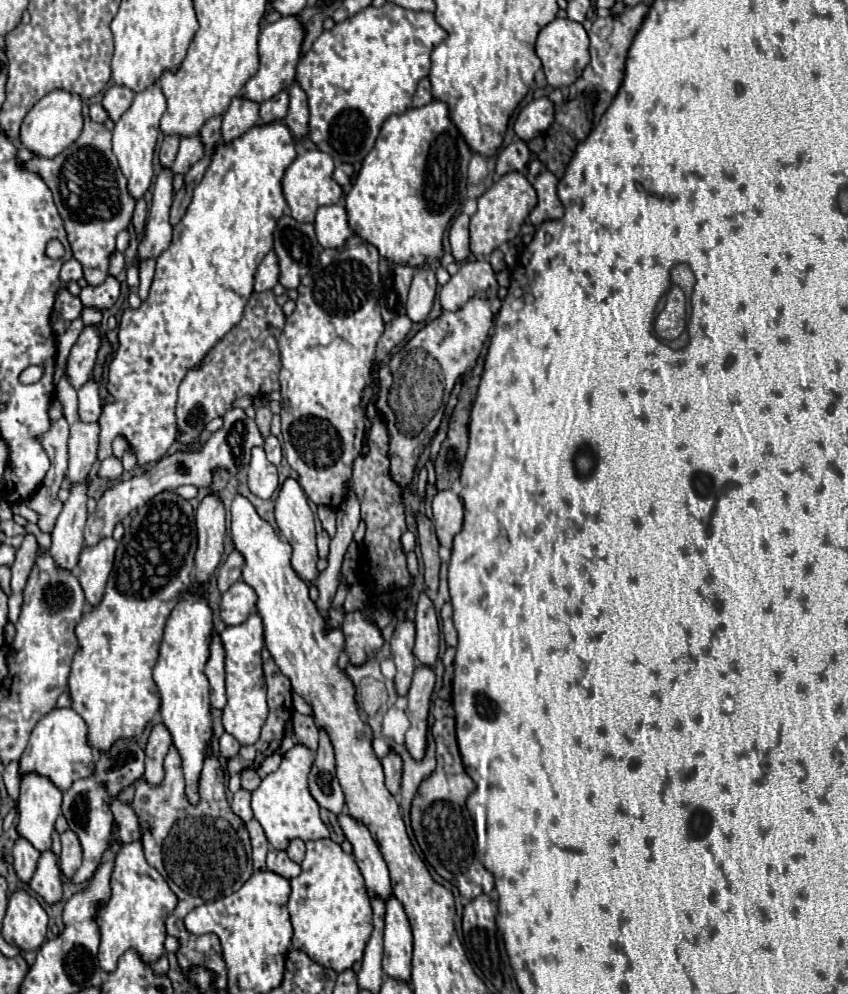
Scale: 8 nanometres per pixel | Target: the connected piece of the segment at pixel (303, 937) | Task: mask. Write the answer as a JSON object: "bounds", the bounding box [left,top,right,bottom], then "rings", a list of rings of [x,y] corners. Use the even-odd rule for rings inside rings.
{"bounds":[288,839,372,973],"rings":[[[332,839],[308,841],[306,857],[302,861],[302,873],[296,879],[292,879],[290,885],[292,885],[292,895],[288,899],[288,911],[290,911],[290,923],[294,927],[292,945],[304,951],[308,957],[312,957],[316,963],[330,967],[336,973],[342,973],[344,969],[350,969],[356,961],[360,961],[372,933],[372,907],[356,859],[344,853],[342,847]]]}

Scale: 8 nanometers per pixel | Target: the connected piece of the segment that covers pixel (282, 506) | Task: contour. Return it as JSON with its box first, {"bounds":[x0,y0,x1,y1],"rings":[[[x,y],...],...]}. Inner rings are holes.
{"bounds":[274,477,318,581],"rings":[[[288,477],[282,481],[280,485],[280,493],[278,499],[274,501],[274,515],[276,515],[276,523],[282,531],[282,535],[286,537],[286,541],[292,545],[294,553],[292,553],[292,567],[294,571],[304,579],[304,581],[314,581],[318,577],[316,571],[316,561],[318,561],[318,553],[316,553],[316,531],[314,531],[314,513],[308,505],[308,499],[300,487],[300,483],[294,477]]]}

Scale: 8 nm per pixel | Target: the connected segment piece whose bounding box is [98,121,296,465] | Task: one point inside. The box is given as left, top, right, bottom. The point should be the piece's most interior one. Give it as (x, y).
(203, 281)

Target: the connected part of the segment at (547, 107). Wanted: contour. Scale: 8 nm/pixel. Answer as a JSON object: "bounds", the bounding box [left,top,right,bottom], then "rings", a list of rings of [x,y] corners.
{"bounds":[514,97,554,141],"rings":[[[540,97],[520,111],[514,123],[514,131],[522,141],[532,141],[540,133],[544,133],[552,125],[552,121],[554,121],[554,103],[548,97]]]}

